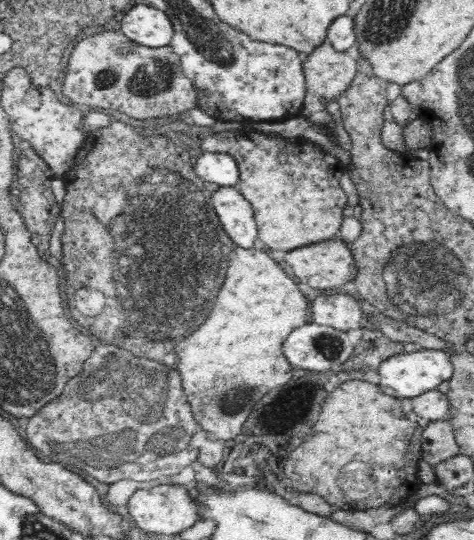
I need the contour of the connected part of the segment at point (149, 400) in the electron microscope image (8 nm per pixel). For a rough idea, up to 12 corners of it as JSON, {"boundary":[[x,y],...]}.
{"boundary":[[94,347],[33,451],[150,488],[197,460],[179,371]]}

